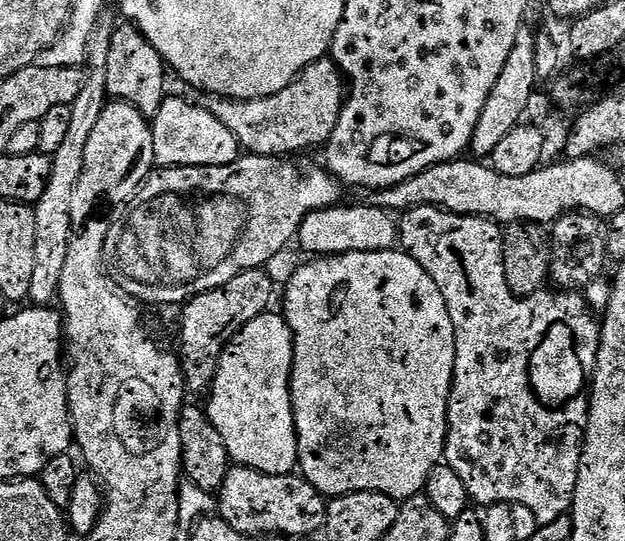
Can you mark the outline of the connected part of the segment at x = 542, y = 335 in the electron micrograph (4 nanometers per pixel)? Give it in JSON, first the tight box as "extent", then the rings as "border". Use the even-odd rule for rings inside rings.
{"extent":[398,207,601,525],"border":[[[411,207],[409,211],[403,212],[398,219],[398,243],[403,250],[414,257],[414,261],[418,261],[418,265],[422,265],[422,269],[426,269],[426,273],[430,273],[430,277],[434,281],[434,285],[438,285],[438,289],[442,293],[442,297],[446,301],[446,309],[450,313],[450,321],[454,321],[454,333],[456,334],[456,356],[454,357],[454,373],[452,374],[452,388],[450,389],[450,397],[448,398],[448,417],[446,420],[446,434],[444,436],[444,454],[443,462],[448,471],[453,471],[461,478],[462,484],[468,491],[469,500],[473,504],[482,503],[481,505],[489,505],[495,503],[504,503],[515,505],[517,508],[525,507],[534,518],[536,523],[543,525],[550,522],[558,521],[563,515],[569,514],[572,509],[572,494],[576,488],[576,474],[580,468],[580,449],[584,445],[584,429],[588,425],[588,400],[590,398],[590,376],[596,370],[596,354],[600,351],[600,333],[601,324],[598,322],[597,316],[590,310],[583,294],[577,293],[572,289],[541,289],[535,291],[533,295],[519,296],[512,292],[510,285],[506,285],[506,273],[504,272],[504,236],[502,234],[501,224],[490,220],[482,219],[479,215],[455,215],[453,211],[443,211],[440,207]]]}

